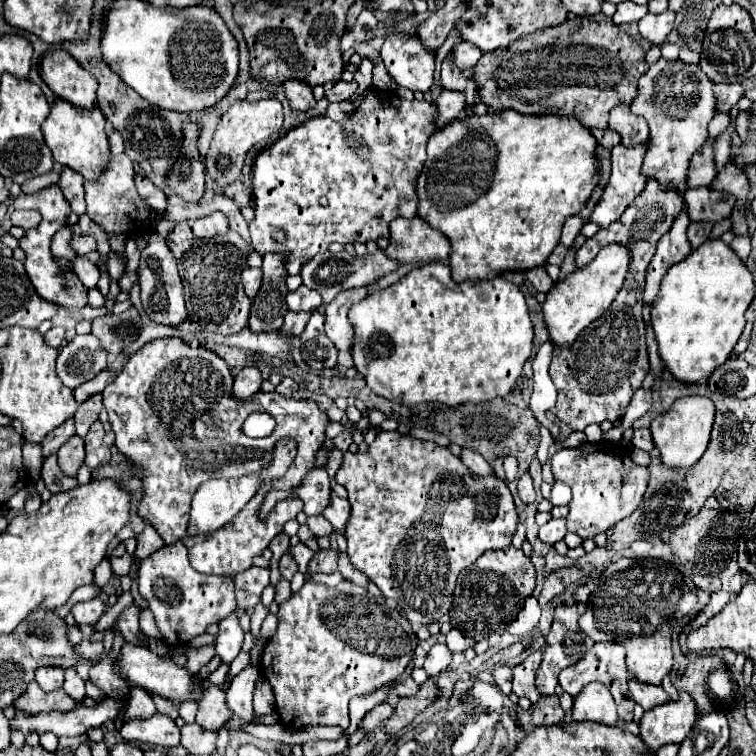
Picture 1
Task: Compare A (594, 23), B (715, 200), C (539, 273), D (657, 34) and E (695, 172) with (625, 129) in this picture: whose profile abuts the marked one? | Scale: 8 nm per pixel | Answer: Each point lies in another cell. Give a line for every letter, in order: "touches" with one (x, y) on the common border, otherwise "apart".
A: touches (611, 111)
B: apart
C: apart
D: apart
E: apart

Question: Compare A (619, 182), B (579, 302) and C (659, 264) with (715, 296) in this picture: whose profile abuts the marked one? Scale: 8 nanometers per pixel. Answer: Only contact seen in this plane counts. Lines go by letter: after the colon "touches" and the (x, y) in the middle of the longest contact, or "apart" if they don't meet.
A: apart
B: apart
C: touches (666, 273)

